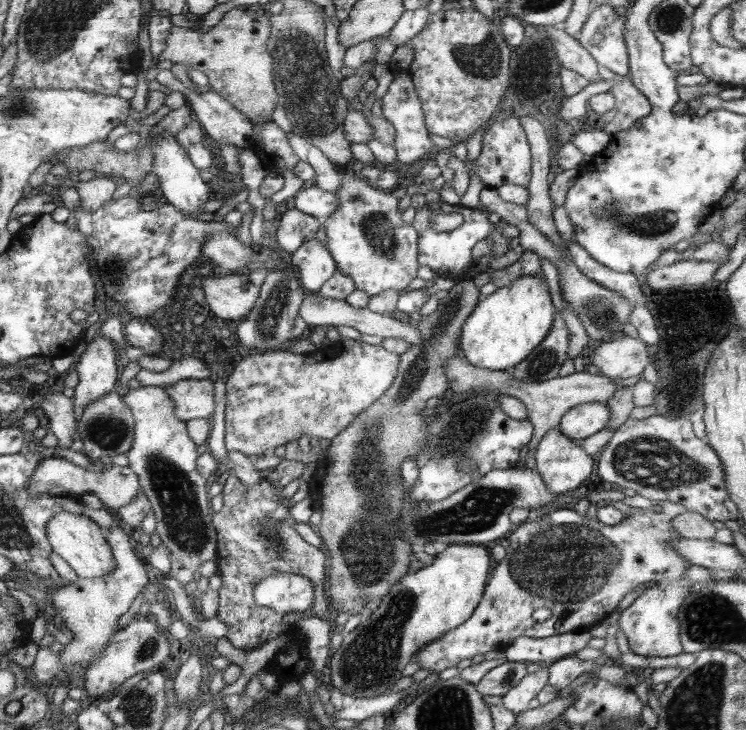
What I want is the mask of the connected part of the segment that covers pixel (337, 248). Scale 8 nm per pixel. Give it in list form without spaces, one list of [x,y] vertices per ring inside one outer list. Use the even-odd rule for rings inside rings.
[[[336,164],[334,165],[335,169],[342,175],[342,183],[335,193],[336,196],[338,196],[338,200],[340,200],[340,202],[337,208],[334,210],[334,213],[330,214],[325,220],[322,221],[321,228],[324,228],[326,231],[326,249],[330,252],[330,255],[336,262],[337,269],[340,270],[343,274],[350,276],[353,279],[353,282],[356,284],[356,289],[362,292],[366,292],[370,298],[372,296],[381,294],[384,292],[384,290],[404,290],[404,288],[410,284],[410,280],[414,280],[414,278],[416,278],[416,270],[418,270],[418,262],[416,262],[416,258],[420,258],[419,250],[416,250],[416,246],[418,246],[420,234],[411,226],[411,224],[404,224],[404,222],[402,222],[402,218],[400,218],[400,214],[402,214],[402,212],[398,210],[398,202],[400,205],[400,200],[393,196],[390,191],[380,192],[380,190],[372,188],[370,184],[366,184],[366,182],[364,182],[364,178],[360,180],[360,178],[358,178],[358,174],[355,172],[338,170],[339,166],[336,166]]]

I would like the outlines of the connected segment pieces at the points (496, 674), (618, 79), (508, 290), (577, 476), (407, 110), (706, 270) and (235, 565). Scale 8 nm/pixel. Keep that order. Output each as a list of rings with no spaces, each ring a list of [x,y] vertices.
[[[505,661],[487,672],[475,688],[482,695],[504,697],[527,675],[526,666],[525,662]]]
[[[630,73],[626,76],[615,74],[612,79],[604,79],[602,82],[590,83],[584,87],[580,92],[573,96],[569,96],[563,101],[562,108],[558,110],[558,120],[562,118],[564,122],[583,121],[588,116],[588,101],[591,96],[599,93],[606,93],[614,87],[620,88],[622,83],[626,80],[632,80]]]
[[[520,276],[490,296],[482,296],[463,324],[459,348],[474,367],[493,371],[509,370],[524,363],[545,341],[557,314],[545,276]]]
[[[558,428],[550,429],[548,434],[540,439],[535,450],[535,459],[537,471],[549,485],[549,492],[555,496],[578,488],[594,470],[594,455],[586,453],[581,446],[576,445],[575,441],[563,435]]]
[[[391,65],[390,69],[393,71],[394,79],[382,98],[381,108],[383,117],[396,128],[394,148],[396,149],[397,161],[409,165],[425,158],[433,150],[437,151],[438,148],[430,138],[429,126],[424,110],[422,110],[422,102],[417,95],[417,88],[413,84],[413,77],[406,70],[397,66]]]
[[[679,261],[645,274],[646,285],[648,291],[663,291],[686,284],[704,284],[715,279],[718,268],[721,268],[721,262]]]
[[[266,472],[262,473],[260,482],[258,482],[258,484],[252,484],[252,485],[245,484],[242,480],[238,480],[238,478],[233,473],[229,473],[226,476],[226,480],[222,482],[223,492],[221,493],[221,495],[223,496],[223,507],[222,507],[222,510],[220,510],[220,512],[214,513],[214,518],[213,518],[214,524],[217,525],[218,540],[220,541],[220,550],[218,551],[218,560],[216,560],[216,563],[219,568],[218,574],[220,574],[220,577],[222,579],[221,587],[217,590],[219,593],[219,606],[218,606],[217,613],[215,616],[222,622],[225,622],[226,624],[230,625],[224,637],[226,637],[226,639],[228,639],[228,641],[232,643],[232,646],[242,649],[242,650],[255,649],[256,647],[263,645],[264,643],[276,637],[280,637],[280,635],[282,634],[296,631],[296,638],[294,638],[294,640],[290,640],[290,642],[288,642],[286,646],[282,646],[282,648],[278,650],[278,654],[274,656],[274,661],[269,663],[266,666],[268,667],[268,669],[270,669],[270,671],[272,671],[272,673],[274,673],[274,675],[278,676],[278,679],[280,679],[281,685],[283,685],[285,684],[285,682],[290,682],[294,680],[299,681],[300,678],[304,674],[306,674],[306,672],[310,671],[312,667],[312,662],[310,658],[308,658],[308,650],[306,650],[306,646],[303,645],[304,642],[302,642],[302,638],[299,635],[298,630],[296,630],[296,627],[298,627],[296,626],[296,623],[298,623],[300,619],[304,619],[304,618],[300,618],[300,616],[296,617],[294,613],[282,614],[274,610],[270,610],[269,608],[266,608],[265,605],[258,604],[255,598],[255,590],[258,586],[258,583],[262,582],[264,579],[266,579],[266,577],[270,575],[276,575],[278,573],[286,573],[286,574],[297,574],[300,576],[305,576],[306,578],[309,578],[314,583],[314,590],[316,594],[316,600],[314,601],[314,604],[309,608],[310,614],[308,614],[308,616],[316,616],[326,621],[330,621],[330,612],[328,612],[328,598],[324,598],[324,600],[322,600],[322,596],[324,596],[324,582],[326,582],[326,580],[324,580],[324,578],[326,578],[326,556],[324,556],[324,550],[320,552],[320,550],[318,550],[318,547],[311,545],[309,541],[306,541],[298,532],[297,530],[298,522],[294,520],[294,518],[292,517],[290,513],[290,508],[286,506],[288,502],[290,501],[290,499],[284,500],[284,501],[278,500],[277,495],[278,495],[278,492],[280,491],[280,488],[276,488],[276,486],[272,486],[272,484],[270,484],[270,482],[266,480],[265,473]]]

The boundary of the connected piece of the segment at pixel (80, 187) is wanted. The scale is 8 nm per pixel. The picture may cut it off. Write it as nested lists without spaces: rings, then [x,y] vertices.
[[[95,176],[87,181],[76,181],[77,192],[79,193],[80,206],[85,212],[96,212],[105,202],[112,199],[116,190],[116,180],[110,177]]]

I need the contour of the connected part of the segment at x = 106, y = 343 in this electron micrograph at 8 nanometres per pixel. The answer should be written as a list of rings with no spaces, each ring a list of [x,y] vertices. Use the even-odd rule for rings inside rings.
[[[98,330],[92,342],[86,343],[86,350],[75,359],[72,368],[79,374],[79,383],[72,396],[73,408],[78,413],[94,400],[110,394],[119,382],[116,346],[112,339]]]

